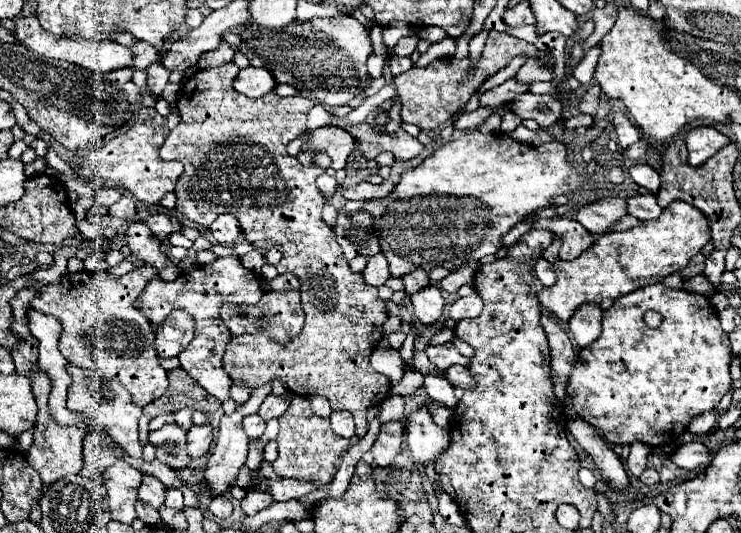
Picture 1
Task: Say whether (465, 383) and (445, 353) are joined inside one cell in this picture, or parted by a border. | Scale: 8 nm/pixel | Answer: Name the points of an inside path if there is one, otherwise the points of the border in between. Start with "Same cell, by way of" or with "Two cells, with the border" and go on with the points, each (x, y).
Two cells, with the border (444, 372), (450, 366), (453, 365), (468, 367)

